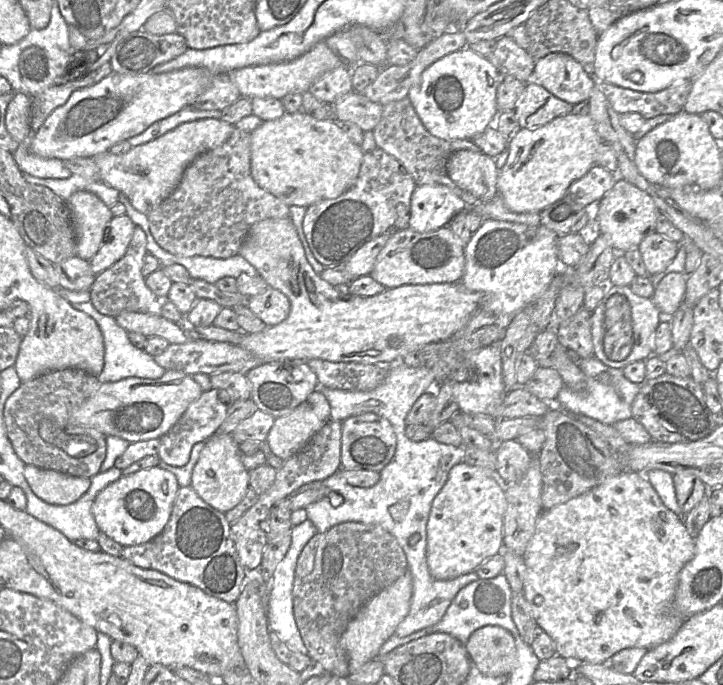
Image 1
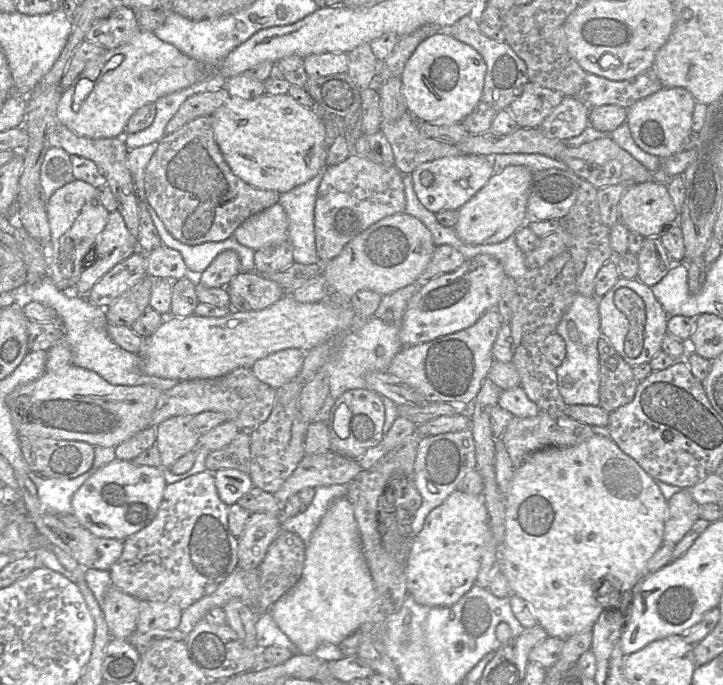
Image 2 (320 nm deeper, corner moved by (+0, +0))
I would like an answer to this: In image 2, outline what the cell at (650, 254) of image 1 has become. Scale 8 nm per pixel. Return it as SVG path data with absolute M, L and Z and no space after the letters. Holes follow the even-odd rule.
M659 236L644 238L637 256L637 278L648 287L657 284L670 270L670 257Z

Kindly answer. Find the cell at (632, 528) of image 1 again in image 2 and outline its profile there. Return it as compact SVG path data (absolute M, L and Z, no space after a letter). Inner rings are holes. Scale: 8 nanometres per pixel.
M605 432L597 433L584 442L572 447L547 447L529 455L514 469L509 494L505 501L505 536L499 549L499 569L505 575L511 593L527 601L534 611L538 623L548 636L568 638L592 629L599 616L607 610L607 599L616 598L617 608L621 594L633 592L640 581L648 561L664 543L665 524L669 517L668 501L664 498L657 481L652 478L633 458L625 454Z

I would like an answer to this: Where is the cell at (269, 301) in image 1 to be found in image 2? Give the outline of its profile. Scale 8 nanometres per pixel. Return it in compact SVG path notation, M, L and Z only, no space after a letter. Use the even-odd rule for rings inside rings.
M255 271L239 272L225 288L229 294L241 296L250 305L252 311L268 308L284 295L280 285Z

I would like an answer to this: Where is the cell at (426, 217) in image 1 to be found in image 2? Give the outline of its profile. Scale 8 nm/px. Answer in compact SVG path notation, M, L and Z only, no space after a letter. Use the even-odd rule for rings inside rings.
M461 154L439 158L433 161L420 164L411 174L415 193L430 212L436 214L445 210L458 211L467 201L469 201L482 187L484 187L494 174L493 161L495 155L469 155Z

